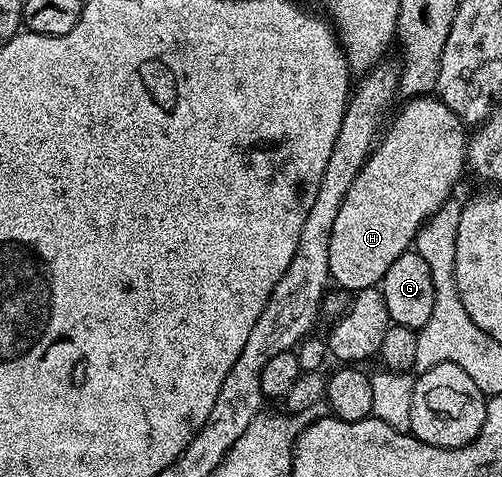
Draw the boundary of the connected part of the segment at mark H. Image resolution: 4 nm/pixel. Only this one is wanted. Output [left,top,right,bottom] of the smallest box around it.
[328,95,468,290]

